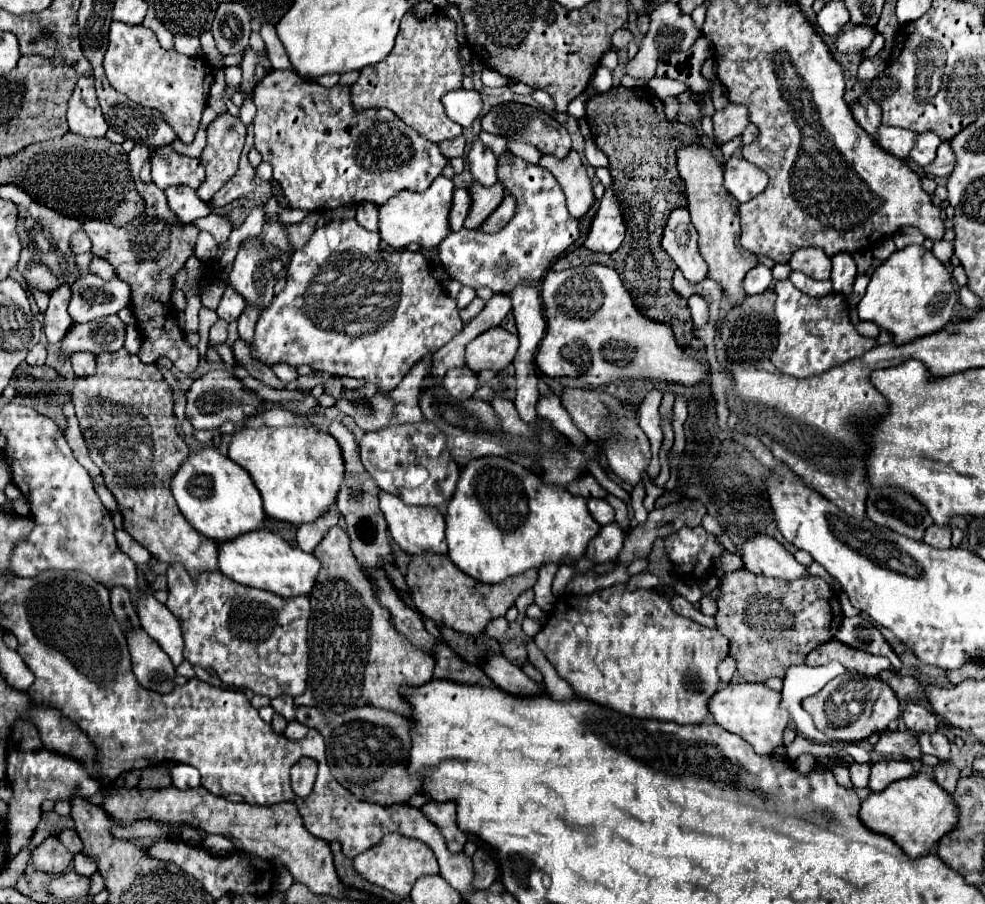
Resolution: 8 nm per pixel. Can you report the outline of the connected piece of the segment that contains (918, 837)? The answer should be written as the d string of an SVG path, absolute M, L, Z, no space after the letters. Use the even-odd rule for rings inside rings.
M917 773L909 779L889 785L879 793L871 793L861 803L859 819L873 833L893 839L907 857L917 859L927 855L933 849L933 845L955 827L957 809L949 793L945 793L939 785L935 785L935 781L929 779L927 775Z

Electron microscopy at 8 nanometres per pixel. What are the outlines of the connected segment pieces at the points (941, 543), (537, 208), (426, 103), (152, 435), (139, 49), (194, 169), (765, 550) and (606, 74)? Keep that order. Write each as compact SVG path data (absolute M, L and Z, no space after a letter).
M931 525L925 531L925 539L927 545L937 547L937 549L949 549L951 547L951 529L949 527L939 527L939 525Z
M509 155L505 159L499 159L497 175L499 175L499 181L505 185L505 189L517 199L515 217L505 225L505 229L493 235L481 233L481 231L467 231L467 229L449 233L449 237L445 237L439 245L439 261L443 263L449 277L459 281L461 285L467 285L473 289L489 287L495 293L509 293L519 283L543 279L547 269L551 269L553 261L579 237L579 221L569 215L565 207L565 195L559 183L553 179L551 173L547 173L539 165L529 165L523 159Z
M435 9L435 13L427 15L425 19L415 17L411 11L403 17L401 21L401 29L399 35L395 39L395 47L389 53L389 57L377 65L373 65L373 69L361 69L357 83L351 85L351 103L357 111L361 109L391 109L403 123L407 123L409 127L413 127L421 137L433 141L433 143L441 143L445 139L455 139L463 133L463 127L457 125L455 121L449 121L449 117L445 117L445 107L441 105L441 97L449 91L457 91L463 87L463 63L461 63L461 45L457 41L457 25L453 19L449 19L443 11Z
M119 349L117 353L101 353L97 357L97 373L91 377L77 379L73 387L73 405L79 419L79 427L83 431L89 455L93 463L101 469L107 489L115 495L123 519L125 531L139 541L153 557L163 563L181 563L189 571L191 577L197 577L203 571L219 571L217 557L219 547L211 539L197 533L179 511L173 491L171 479L189 457L189 449L179 435L177 419L173 415L173 391L169 381L161 375L157 365L145 365L137 355Z
M113 21L109 29L109 43L103 59L103 69L113 89L143 107L161 109L179 139L183 143L193 141L213 83L211 67L203 63L203 59L187 57L181 53L167 53L161 49L151 29L143 25L127 25Z
M171 145L155 149L149 163L153 183L159 189L167 189L169 185L189 185L191 189L197 189L205 179L201 161L187 155L179 155Z
M757 535L757 537L749 539L743 545L741 557L745 561L745 569L755 575L775 577L775 579L785 579L785 581L795 581L801 577L821 577L821 579L829 581L833 591L841 593L835 579L817 561L813 561L807 567L797 563L795 557L773 537Z
M601 65L601 67L595 71L595 75L591 77L591 81L589 81L587 95L591 97L591 95L597 95L597 93L605 93L605 91L611 87L611 83L613 83L613 71Z

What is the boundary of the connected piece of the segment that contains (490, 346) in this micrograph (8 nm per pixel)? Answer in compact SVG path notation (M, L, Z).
M493 327L473 339L465 349L465 365L473 371L493 369L503 371L515 357L519 347L517 335L505 331L503 327Z

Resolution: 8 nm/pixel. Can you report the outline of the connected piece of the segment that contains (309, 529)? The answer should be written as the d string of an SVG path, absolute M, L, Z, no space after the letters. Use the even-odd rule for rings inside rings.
M333 507L331 511L327 511L323 517L319 517L317 521L313 523L303 523L299 525L297 529L297 545L299 549L307 551L307 553L313 553L315 547L321 543L321 539L325 537L325 533L329 531L329 527L337 525L337 519L339 519L339 509Z

